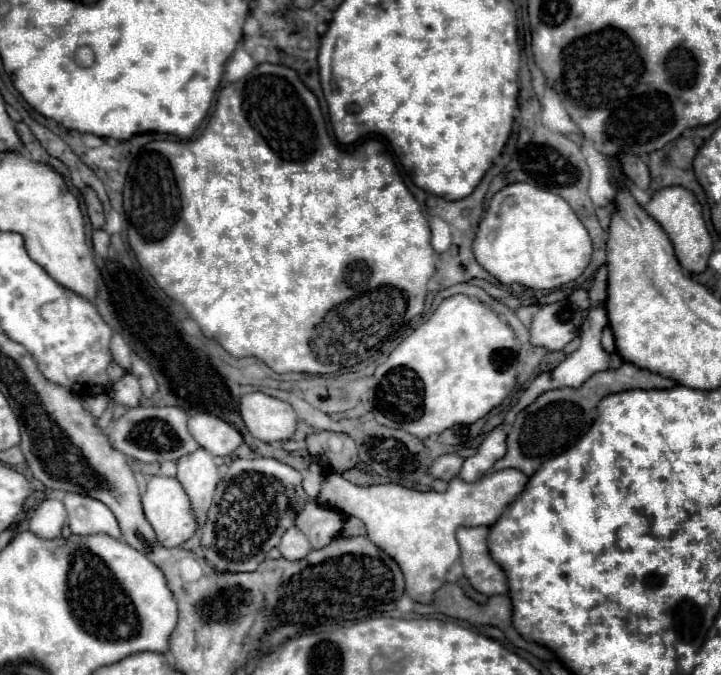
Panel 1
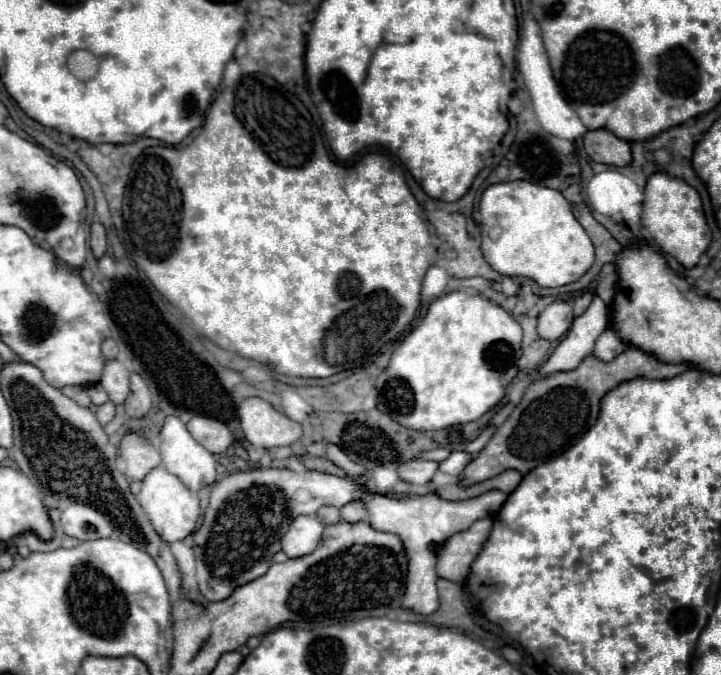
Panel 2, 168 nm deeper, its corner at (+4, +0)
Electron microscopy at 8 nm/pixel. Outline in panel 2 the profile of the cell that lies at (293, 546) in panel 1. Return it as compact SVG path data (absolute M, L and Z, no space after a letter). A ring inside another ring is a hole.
M296 517L282 537L282 551L288 557L304 557L312 553L322 537L324 525L316 517Z

